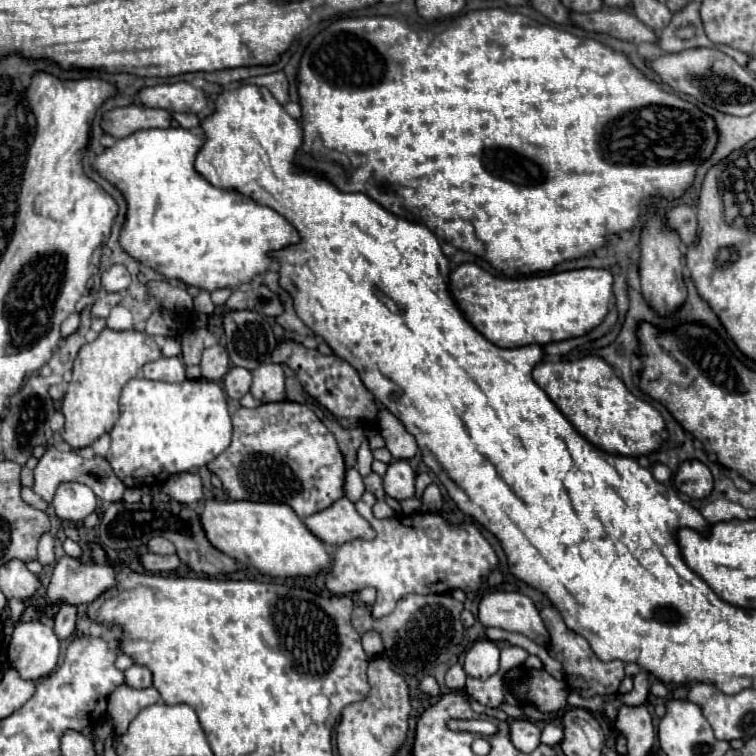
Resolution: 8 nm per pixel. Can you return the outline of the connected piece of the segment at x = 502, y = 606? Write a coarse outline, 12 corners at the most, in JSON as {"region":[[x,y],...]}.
{"region":[[494,592],[480,602],[486,628],[520,632],[546,646],[538,608],[518,592]]}

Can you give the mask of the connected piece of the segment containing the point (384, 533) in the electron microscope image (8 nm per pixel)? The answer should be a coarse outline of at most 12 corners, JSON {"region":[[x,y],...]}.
{"region":[[380,520],[338,546],[332,594],[378,590],[372,618],[410,592],[476,592],[498,556],[472,522]]}

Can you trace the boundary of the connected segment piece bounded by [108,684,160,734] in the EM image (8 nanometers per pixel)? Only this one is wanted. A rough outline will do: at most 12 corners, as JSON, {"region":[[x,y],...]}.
{"region":[[126,684],[108,698],[114,730],[124,734],[130,720],[156,704],[156,688],[136,690]]}

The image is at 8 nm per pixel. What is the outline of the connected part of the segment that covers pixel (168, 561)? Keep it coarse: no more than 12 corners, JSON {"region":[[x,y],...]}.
{"region":[[148,552],[142,564],[150,572],[168,572],[180,566],[178,554]]}

